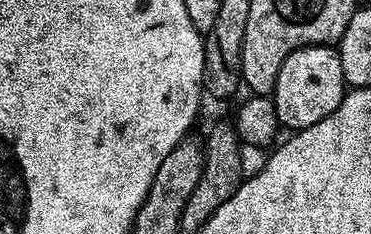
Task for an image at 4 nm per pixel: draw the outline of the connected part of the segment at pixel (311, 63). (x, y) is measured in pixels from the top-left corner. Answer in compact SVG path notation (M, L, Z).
M331 46L304 47L288 55L280 66L279 77L274 88L275 114L281 124L297 119L301 128L314 125L338 109L346 94L342 73L342 61Z

